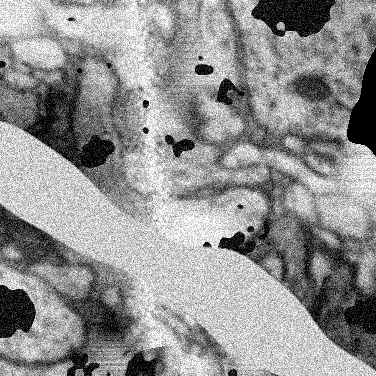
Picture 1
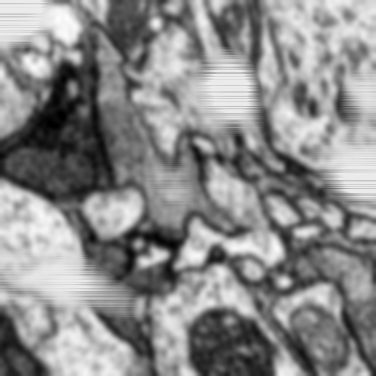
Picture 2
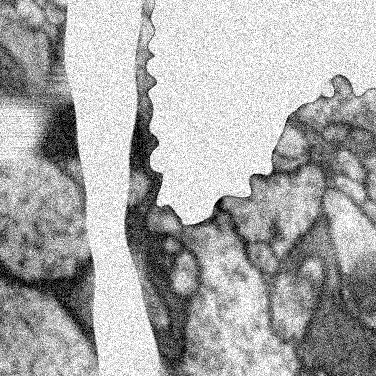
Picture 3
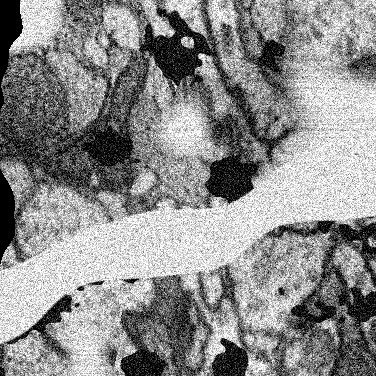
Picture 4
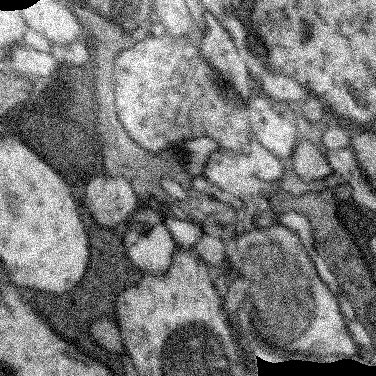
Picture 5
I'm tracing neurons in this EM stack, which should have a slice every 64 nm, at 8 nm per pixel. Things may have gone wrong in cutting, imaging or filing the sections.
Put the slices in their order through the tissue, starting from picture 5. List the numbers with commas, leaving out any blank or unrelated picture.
5, 2, 1, 4, 3

